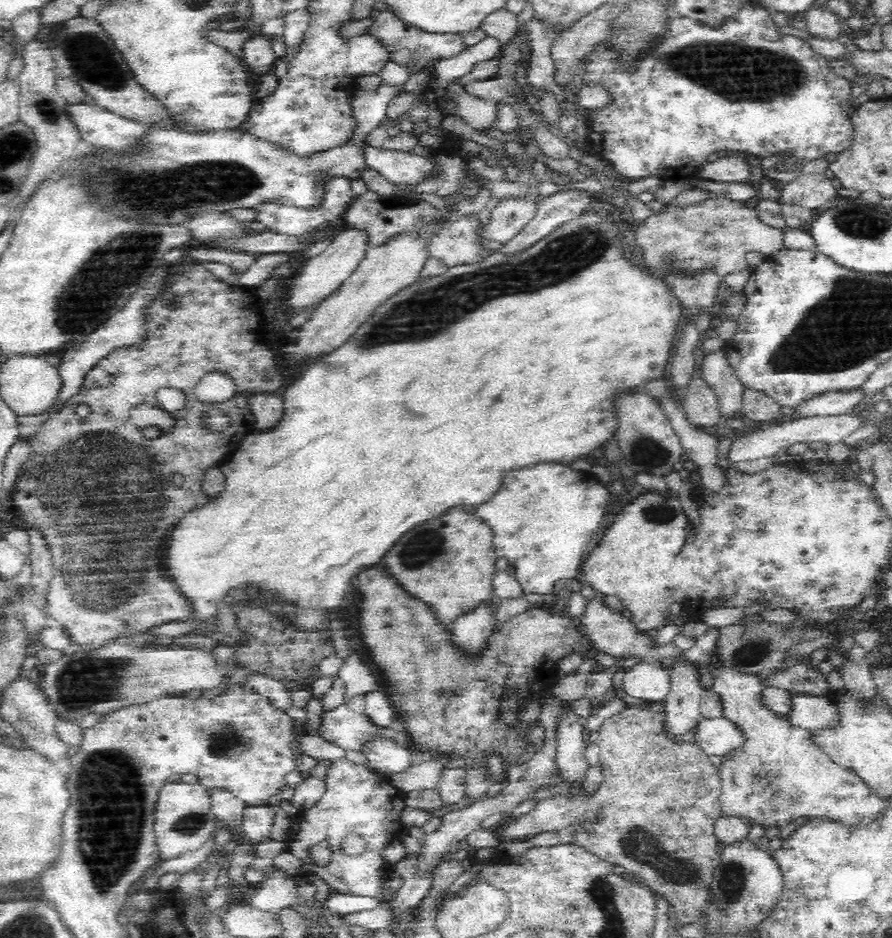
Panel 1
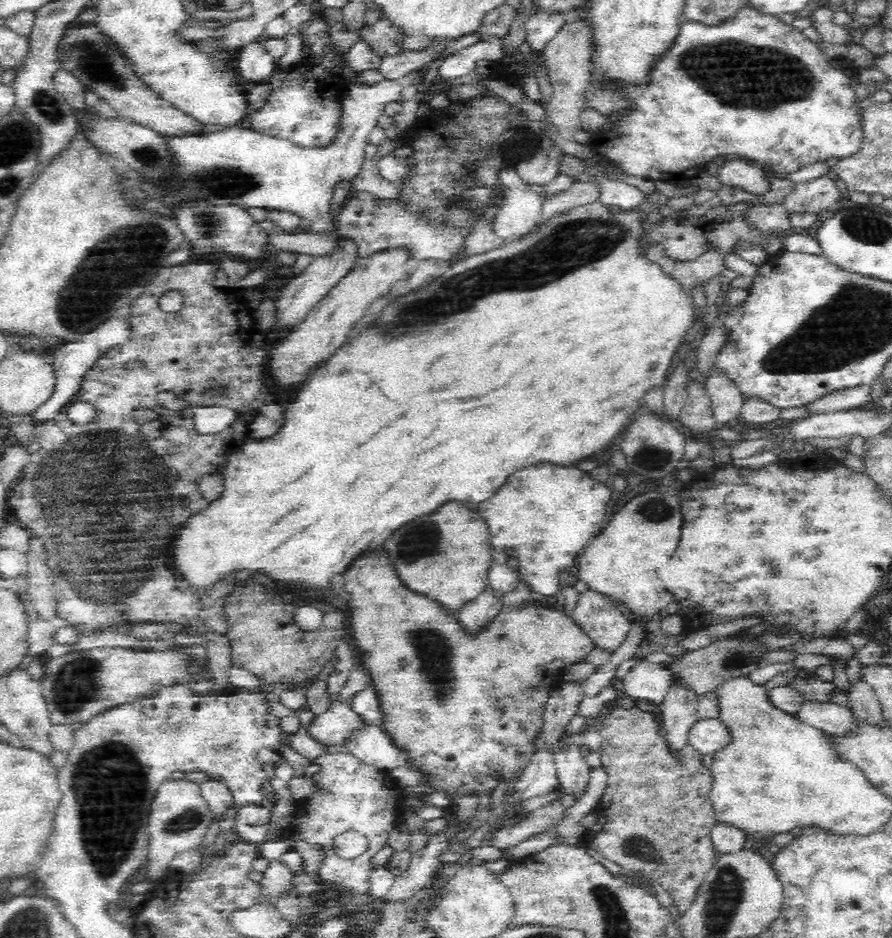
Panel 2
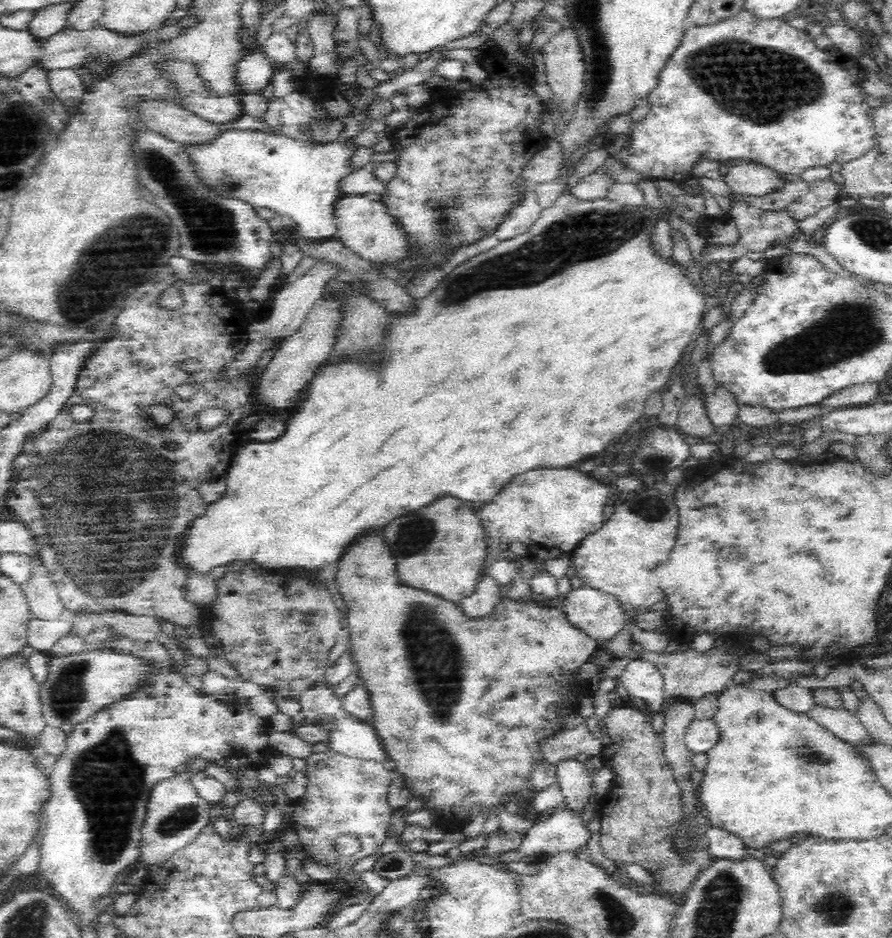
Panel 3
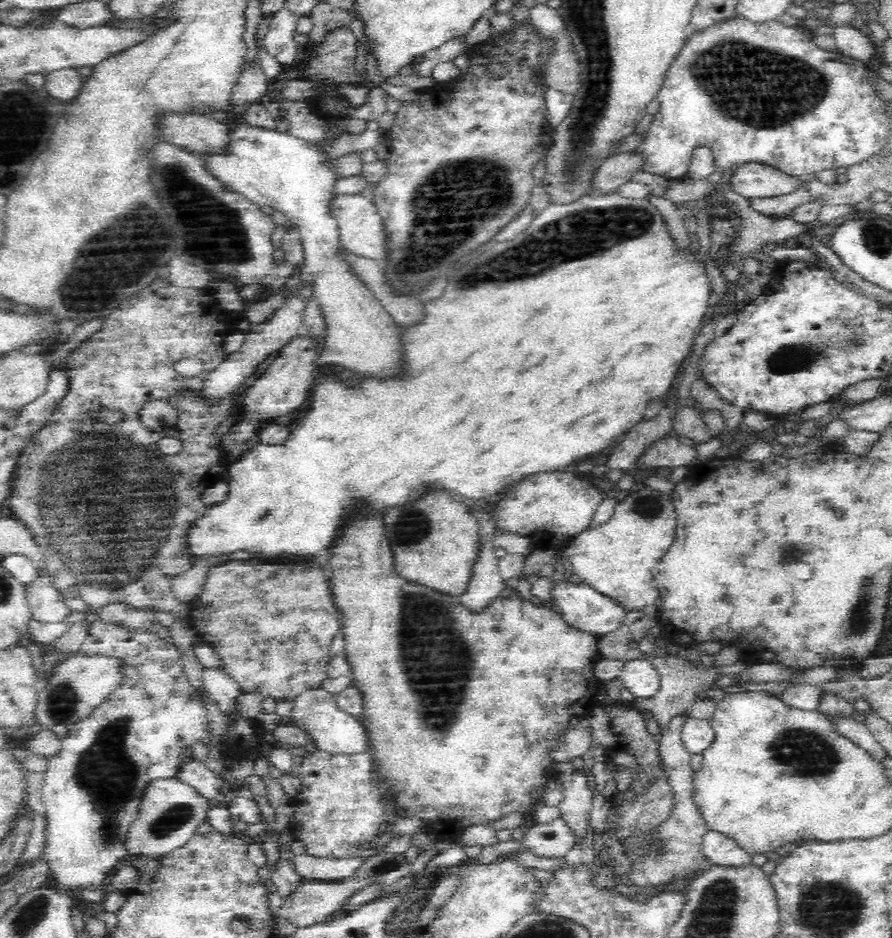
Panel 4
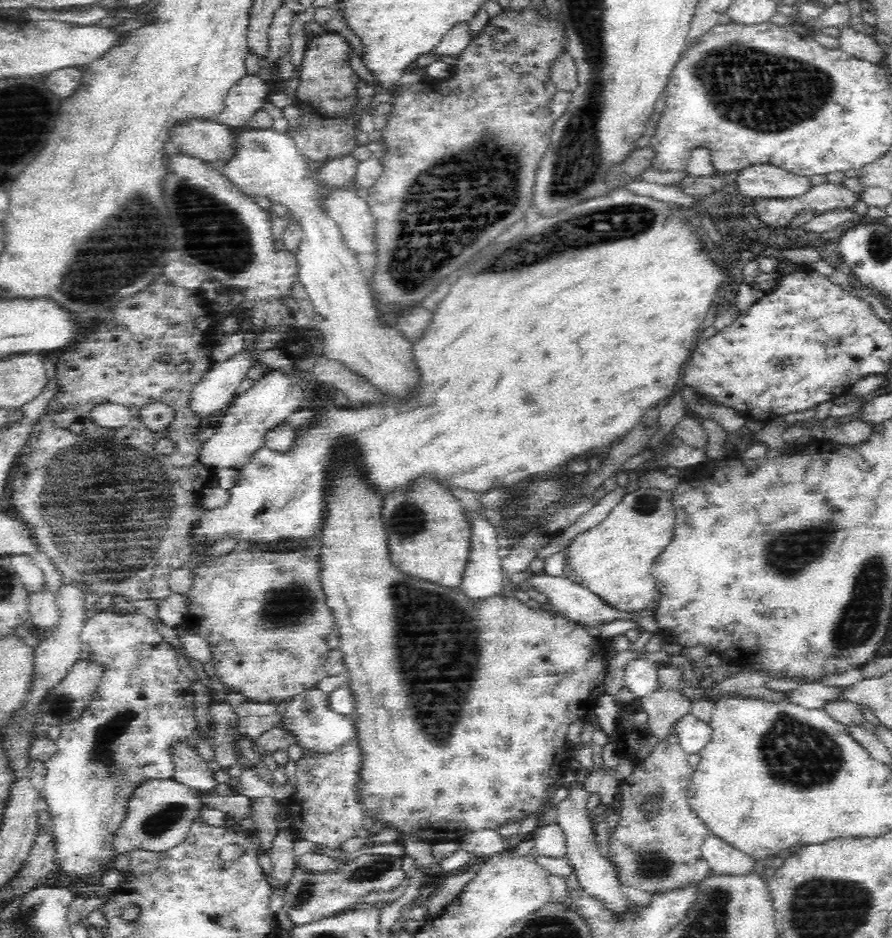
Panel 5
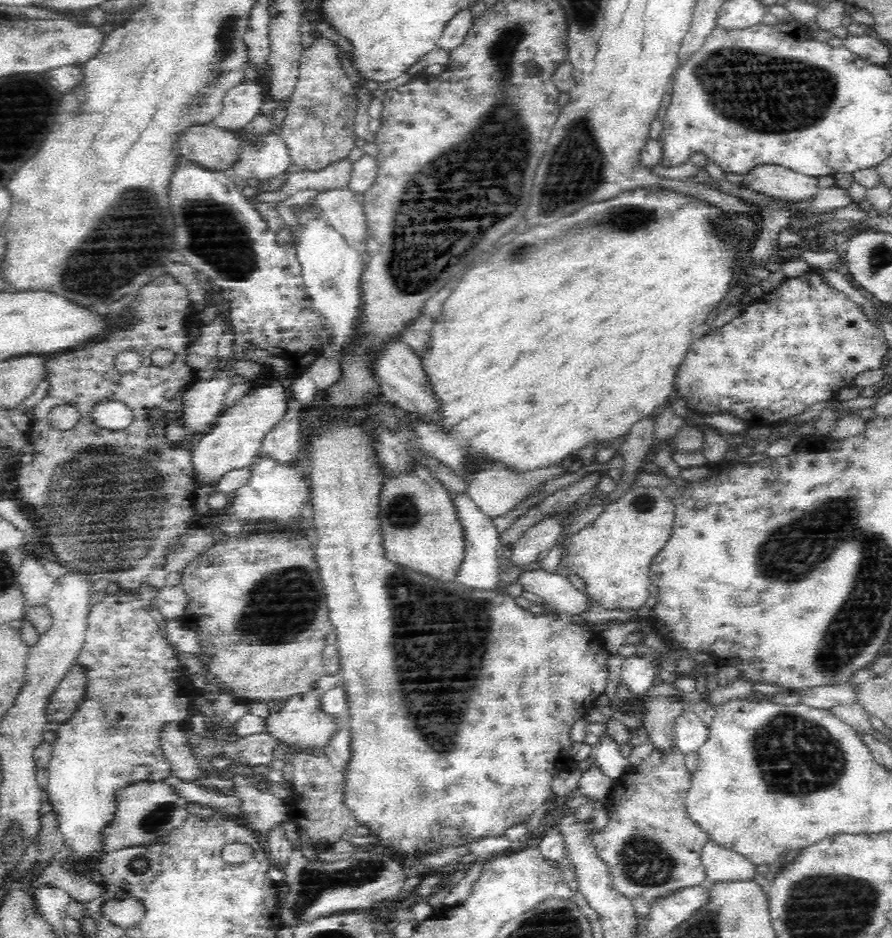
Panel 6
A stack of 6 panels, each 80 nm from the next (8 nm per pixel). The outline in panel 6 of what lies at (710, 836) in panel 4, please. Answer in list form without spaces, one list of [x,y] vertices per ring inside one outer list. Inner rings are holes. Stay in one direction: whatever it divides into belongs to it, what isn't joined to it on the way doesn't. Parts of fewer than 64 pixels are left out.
[[[712,841],[704,846],[701,854],[707,884],[732,884],[750,882],[757,869],[741,854],[722,848]]]

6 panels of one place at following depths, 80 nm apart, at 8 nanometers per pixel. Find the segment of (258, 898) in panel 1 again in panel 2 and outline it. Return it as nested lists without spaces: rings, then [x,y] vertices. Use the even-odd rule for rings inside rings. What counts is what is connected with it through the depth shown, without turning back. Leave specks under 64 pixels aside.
[[[277,858],[268,860],[268,868],[264,870],[263,879],[260,884],[262,885],[262,897],[258,903],[274,903],[277,898],[285,893],[292,884],[292,870],[288,868],[286,862],[282,862]]]

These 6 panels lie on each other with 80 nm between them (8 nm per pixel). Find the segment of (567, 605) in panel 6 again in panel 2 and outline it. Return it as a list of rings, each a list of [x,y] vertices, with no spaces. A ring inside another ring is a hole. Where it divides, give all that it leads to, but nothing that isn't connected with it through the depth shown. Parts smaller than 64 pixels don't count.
[[[586,590],[578,596],[578,602],[569,614],[596,647],[611,654],[632,630],[631,622],[616,608],[616,602],[606,594]]]

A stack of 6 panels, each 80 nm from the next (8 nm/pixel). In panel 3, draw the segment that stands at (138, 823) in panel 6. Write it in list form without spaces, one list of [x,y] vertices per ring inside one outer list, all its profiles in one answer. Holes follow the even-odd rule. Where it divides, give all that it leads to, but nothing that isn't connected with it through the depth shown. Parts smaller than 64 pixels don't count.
[[[196,758],[187,765],[186,772],[158,781],[152,787],[149,792],[147,811],[142,826],[139,827],[140,838],[137,849],[140,864],[152,866],[152,864],[166,862],[173,852],[194,842],[202,827],[210,823],[212,804],[202,798],[190,782],[190,776],[194,772],[204,771],[206,763],[204,758]]]

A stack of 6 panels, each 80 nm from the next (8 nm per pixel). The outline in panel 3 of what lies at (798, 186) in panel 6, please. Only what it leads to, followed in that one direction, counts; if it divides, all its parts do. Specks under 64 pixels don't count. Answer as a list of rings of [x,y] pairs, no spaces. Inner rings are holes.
[[[737,163],[723,178],[728,187],[741,196],[766,196],[786,187],[782,174],[760,163]]]

